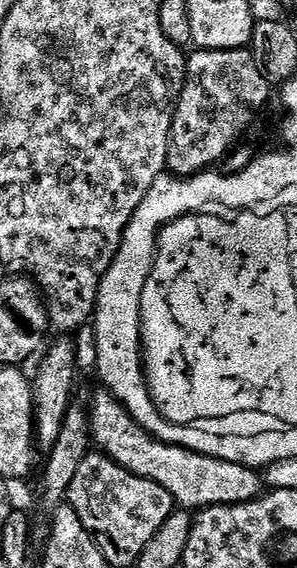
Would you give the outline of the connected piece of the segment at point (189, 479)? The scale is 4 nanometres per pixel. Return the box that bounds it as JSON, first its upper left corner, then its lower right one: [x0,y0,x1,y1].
[88,390,263,510]

